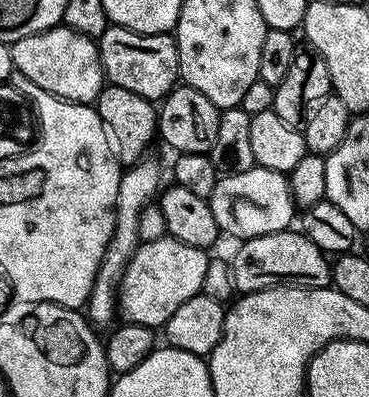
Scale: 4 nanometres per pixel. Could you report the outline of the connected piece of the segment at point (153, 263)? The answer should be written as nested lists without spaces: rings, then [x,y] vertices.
[[[166,236],[162,240],[141,242],[126,264],[126,272],[120,281],[119,317],[124,322],[162,328],[181,304],[186,304],[190,296],[203,291],[209,261],[209,255],[205,251],[190,244],[182,244],[182,240]]]

